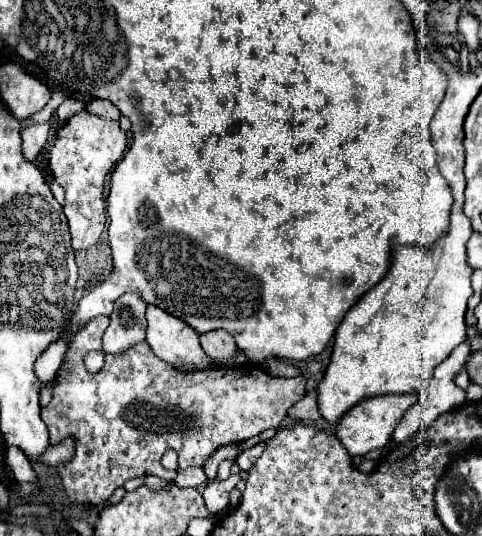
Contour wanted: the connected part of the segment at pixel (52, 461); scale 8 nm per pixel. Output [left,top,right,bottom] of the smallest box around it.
[40,439,74,467]

